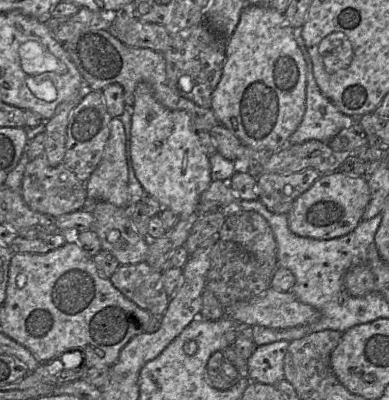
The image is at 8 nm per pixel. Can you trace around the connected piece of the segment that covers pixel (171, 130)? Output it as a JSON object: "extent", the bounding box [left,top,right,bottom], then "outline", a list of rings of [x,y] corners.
{"extent":[130,82,212,217],"outline":[[[140,82],[136,86],[134,96],[130,151],[136,177],[145,193],[157,199],[163,208],[174,211],[179,217],[187,217],[196,210],[201,201],[201,194],[212,182],[209,155],[201,144],[198,132],[186,111],[164,107],[153,97],[151,87],[145,82]]]}

